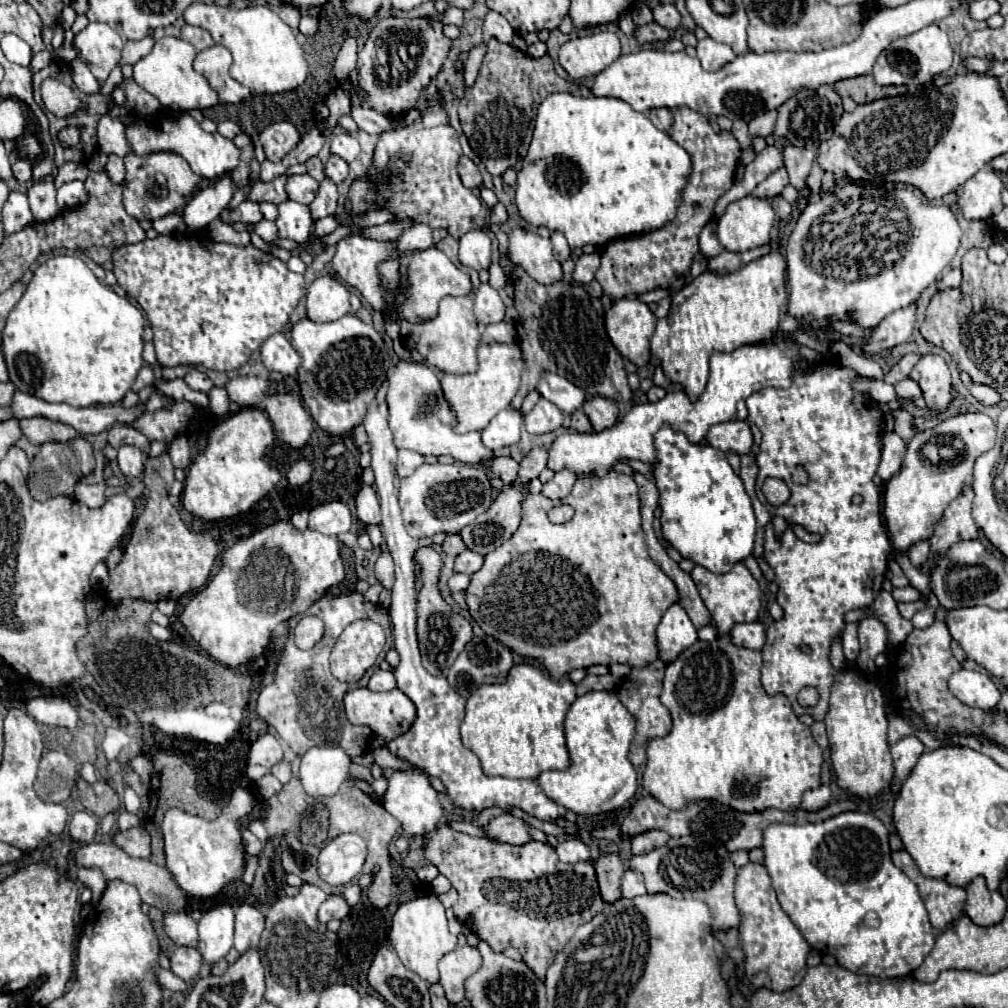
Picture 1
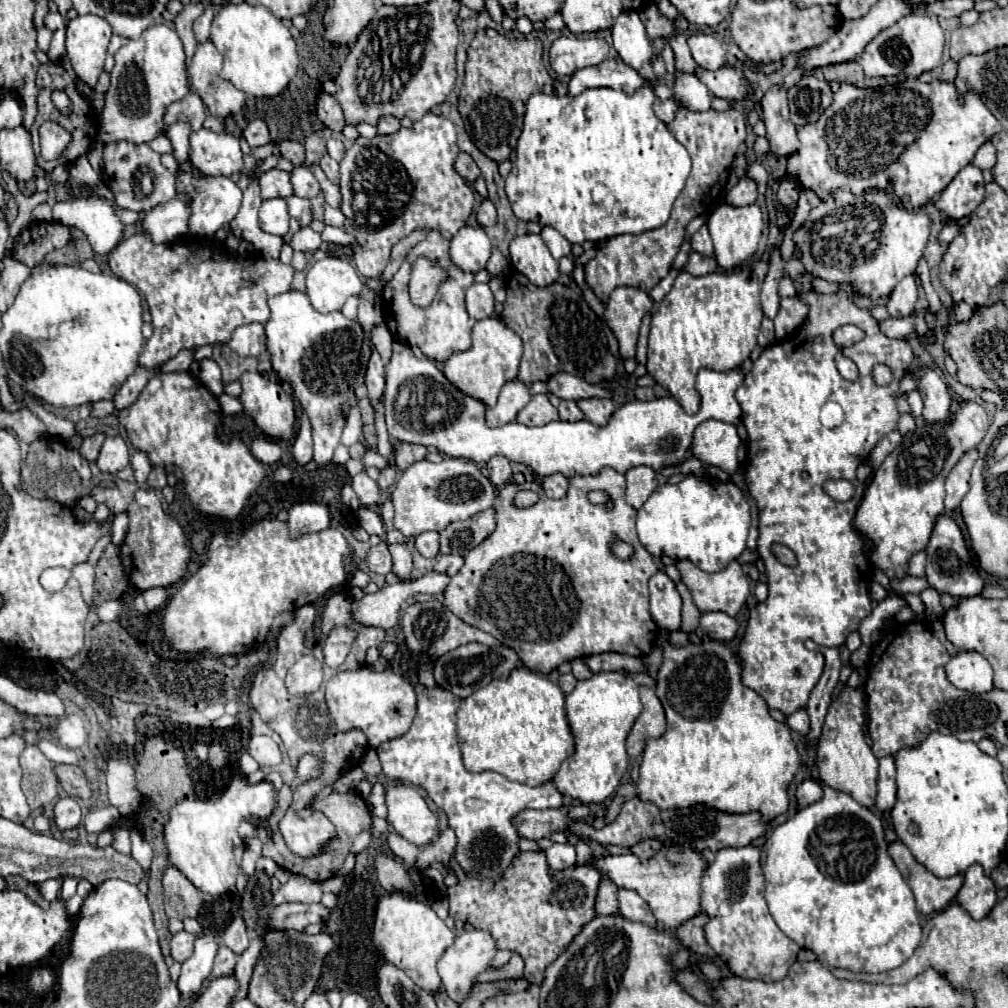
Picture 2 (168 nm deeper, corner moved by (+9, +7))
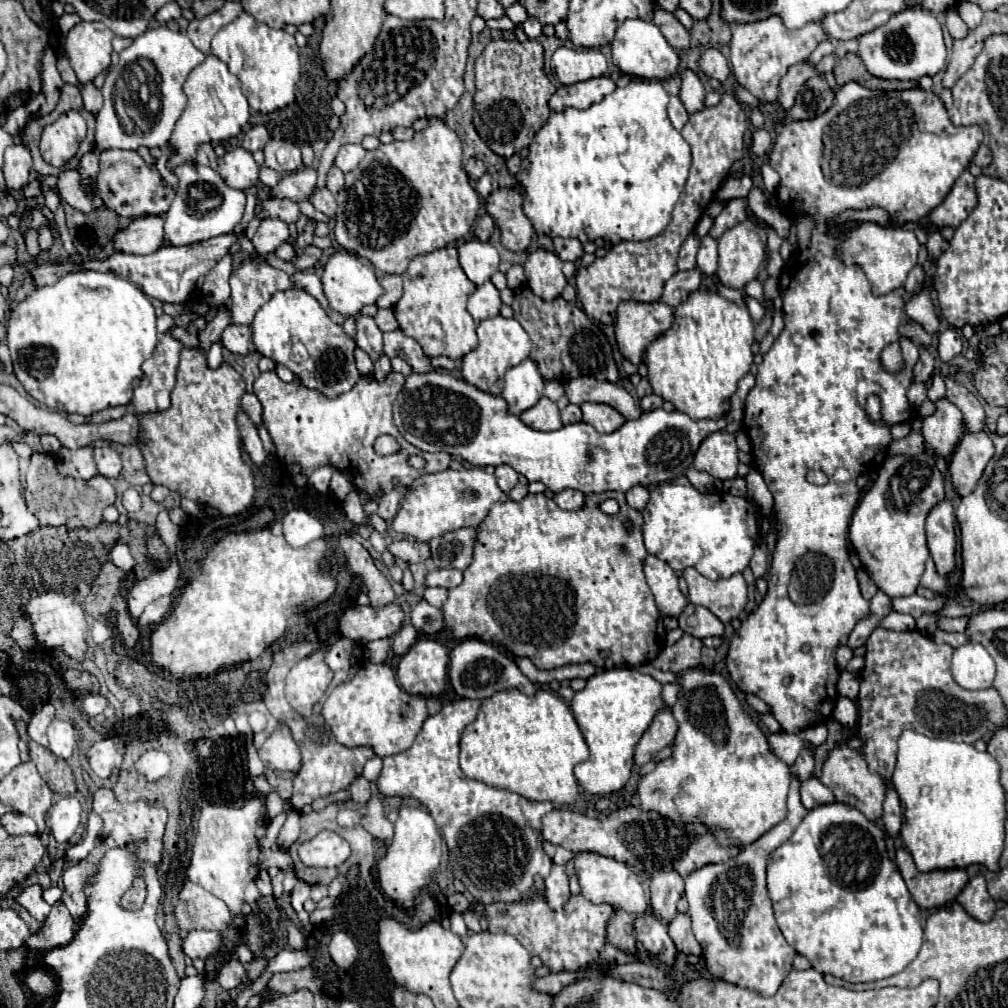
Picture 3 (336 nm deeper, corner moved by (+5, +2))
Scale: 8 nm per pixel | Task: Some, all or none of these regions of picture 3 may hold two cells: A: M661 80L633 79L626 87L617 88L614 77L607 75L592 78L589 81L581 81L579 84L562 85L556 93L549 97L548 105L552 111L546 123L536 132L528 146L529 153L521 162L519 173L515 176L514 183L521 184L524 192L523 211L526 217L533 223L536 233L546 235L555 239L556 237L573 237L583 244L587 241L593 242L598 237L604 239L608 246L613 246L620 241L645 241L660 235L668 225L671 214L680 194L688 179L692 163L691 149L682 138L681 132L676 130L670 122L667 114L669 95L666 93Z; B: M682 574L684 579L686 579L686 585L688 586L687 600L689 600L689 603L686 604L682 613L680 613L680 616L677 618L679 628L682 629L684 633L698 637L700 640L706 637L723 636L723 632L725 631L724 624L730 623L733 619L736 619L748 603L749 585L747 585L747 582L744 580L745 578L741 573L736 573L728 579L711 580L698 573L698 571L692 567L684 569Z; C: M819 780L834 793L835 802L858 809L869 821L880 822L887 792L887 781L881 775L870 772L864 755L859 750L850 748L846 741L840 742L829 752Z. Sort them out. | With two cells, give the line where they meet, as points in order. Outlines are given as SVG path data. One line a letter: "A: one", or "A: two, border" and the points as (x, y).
A: two, border (616, 88), (598, 102), (594, 102), (586, 108), (568, 107), (559, 112), (552, 112)
B: two, border (689, 602), (705, 606), (723, 624)
C: one

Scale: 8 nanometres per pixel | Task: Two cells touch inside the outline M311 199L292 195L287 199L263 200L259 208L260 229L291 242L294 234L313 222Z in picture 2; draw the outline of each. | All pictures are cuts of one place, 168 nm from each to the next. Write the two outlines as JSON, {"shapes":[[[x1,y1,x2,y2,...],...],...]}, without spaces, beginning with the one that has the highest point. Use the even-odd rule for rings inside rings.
{"shapes":[[[292,195,286,199,286,202,288,204,288,213,290,214,290,224,289,231,284,235,283,239,285,239,285,243,289,243,300,228,309,226,313,222,313,212,311,199]],[[286,199,263,200,259,208,260,229,275,237,284,237,289,231,290,214]]]}

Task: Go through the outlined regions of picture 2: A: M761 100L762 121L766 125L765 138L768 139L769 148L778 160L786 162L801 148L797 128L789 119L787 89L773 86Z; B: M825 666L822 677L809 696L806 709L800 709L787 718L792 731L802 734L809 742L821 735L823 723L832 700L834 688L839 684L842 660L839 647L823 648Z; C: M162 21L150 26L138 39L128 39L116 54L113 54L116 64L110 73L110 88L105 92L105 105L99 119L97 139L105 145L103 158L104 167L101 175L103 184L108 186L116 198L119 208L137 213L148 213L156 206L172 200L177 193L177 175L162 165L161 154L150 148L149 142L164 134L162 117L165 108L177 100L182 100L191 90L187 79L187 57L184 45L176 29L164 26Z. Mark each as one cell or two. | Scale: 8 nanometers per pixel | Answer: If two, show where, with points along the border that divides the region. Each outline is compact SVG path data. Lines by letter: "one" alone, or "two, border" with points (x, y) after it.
A: one
B: two, border (806, 709), (809, 717), (809, 731), (806, 737)
C: two, border (148, 143), (116, 140), (110, 141), (105, 145)

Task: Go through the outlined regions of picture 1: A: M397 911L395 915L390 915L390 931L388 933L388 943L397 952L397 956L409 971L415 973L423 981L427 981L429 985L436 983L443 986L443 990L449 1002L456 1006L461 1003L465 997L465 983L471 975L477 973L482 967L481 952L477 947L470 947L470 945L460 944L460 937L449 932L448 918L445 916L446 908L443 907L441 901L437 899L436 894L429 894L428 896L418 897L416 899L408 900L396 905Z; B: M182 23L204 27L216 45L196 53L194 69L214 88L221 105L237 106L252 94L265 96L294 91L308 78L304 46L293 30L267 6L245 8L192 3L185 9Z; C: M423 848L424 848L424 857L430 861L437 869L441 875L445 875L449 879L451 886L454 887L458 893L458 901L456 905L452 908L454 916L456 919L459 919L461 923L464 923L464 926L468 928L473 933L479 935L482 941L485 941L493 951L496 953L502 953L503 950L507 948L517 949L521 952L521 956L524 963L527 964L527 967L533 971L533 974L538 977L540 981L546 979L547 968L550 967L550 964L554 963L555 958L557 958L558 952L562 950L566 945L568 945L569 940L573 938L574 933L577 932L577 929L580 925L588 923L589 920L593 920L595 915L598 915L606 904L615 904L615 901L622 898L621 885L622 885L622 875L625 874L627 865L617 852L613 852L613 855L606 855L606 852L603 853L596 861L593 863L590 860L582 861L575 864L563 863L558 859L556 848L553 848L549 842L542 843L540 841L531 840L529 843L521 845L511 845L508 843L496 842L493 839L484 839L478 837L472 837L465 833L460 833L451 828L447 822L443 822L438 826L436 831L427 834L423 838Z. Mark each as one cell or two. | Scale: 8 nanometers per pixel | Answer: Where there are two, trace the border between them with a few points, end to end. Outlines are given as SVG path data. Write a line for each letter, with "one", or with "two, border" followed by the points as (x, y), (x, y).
A: two, border (459, 943), (438, 961), (438, 982)
B: two, border (216, 44), (222, 44), (230, 52), (232, 62), (229, 74), (252, 93)
C: two, border (592, 863), (600, 897), (606, 903)

